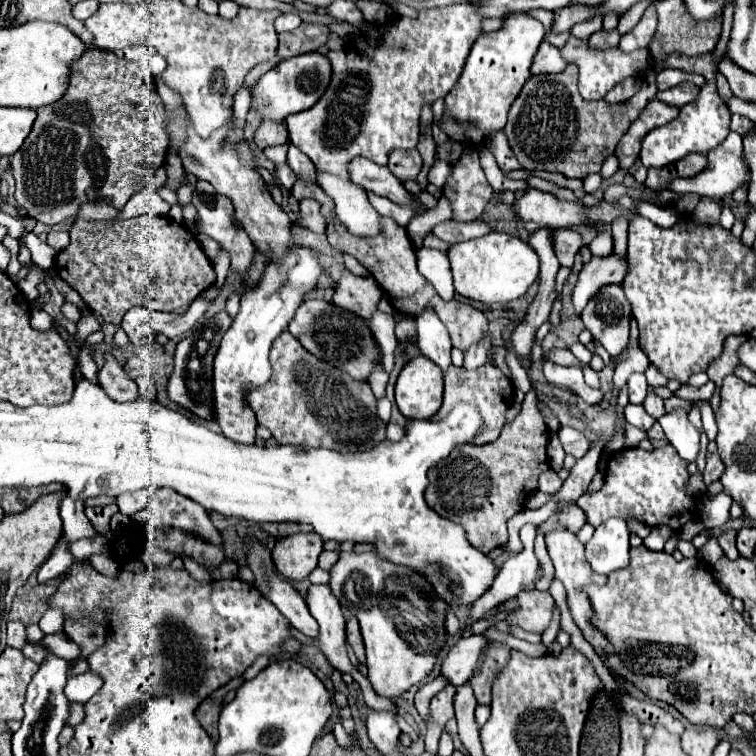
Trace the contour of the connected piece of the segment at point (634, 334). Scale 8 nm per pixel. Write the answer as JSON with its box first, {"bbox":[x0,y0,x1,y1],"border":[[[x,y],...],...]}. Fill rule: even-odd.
{"bbox":[615,320,649,390],"border":[[[630,320],[630,337],[627,346],[627,354],[623,360],[617,362],[617,368],[615,368],[615,388],[621,390],[623,384],[627,382],[629,374],[631,372],[645,372],[649,368],[649,360],[647,356],[641,352],[638,344],[639,329],[635,320]]]}

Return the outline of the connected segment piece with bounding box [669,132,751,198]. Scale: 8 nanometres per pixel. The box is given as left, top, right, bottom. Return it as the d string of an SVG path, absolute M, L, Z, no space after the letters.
M729 132L729 136L715 150L711 150L711 154L709 154L709 166L701 174L693 176L693 178L677 178L677 180L671 182L669 190L681 192L681 194L693 192L693 194L699 194L699 196L723 198L727 194L733 194L737 188L741 188L743 184L749 184L749 182L751 182L751 172L749 172L749 168L743 162L741 136L737 132Z

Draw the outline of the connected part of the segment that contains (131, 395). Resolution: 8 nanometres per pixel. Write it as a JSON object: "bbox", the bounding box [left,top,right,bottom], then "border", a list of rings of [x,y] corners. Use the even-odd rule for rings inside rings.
{"bbox":[99,366,139,402],"border":[[[103,366],[103,370],[99,372],[99,380],[107,396],[115,402],[137,400],[139,396],[137,382],[125,374],[123,366]]]}

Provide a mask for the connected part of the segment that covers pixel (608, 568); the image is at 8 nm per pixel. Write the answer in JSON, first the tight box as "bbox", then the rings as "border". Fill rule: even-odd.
{"bbox":[585,518,629,574],"border":[[[609,518],[595,528],[593,538],[585,544],[587,562],[599,574],[609,574],[629,562],[629,528],[623,518]]]}

